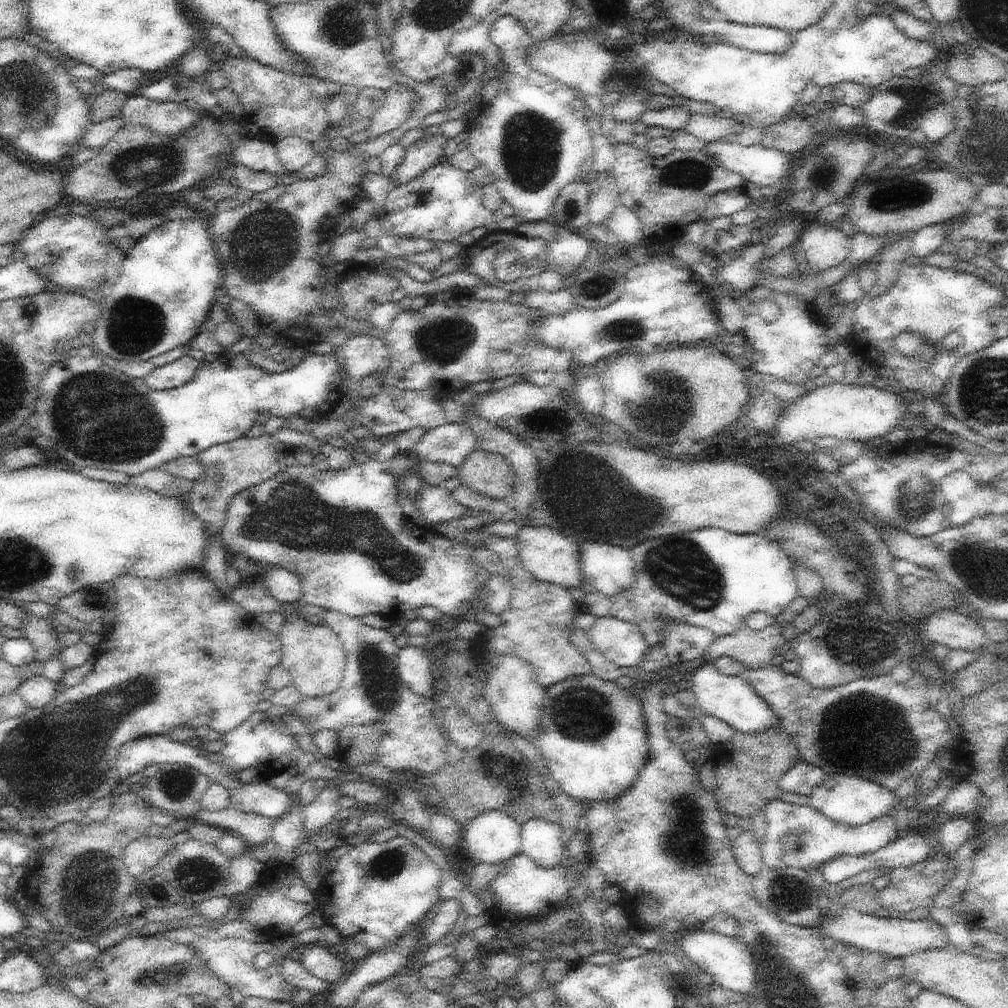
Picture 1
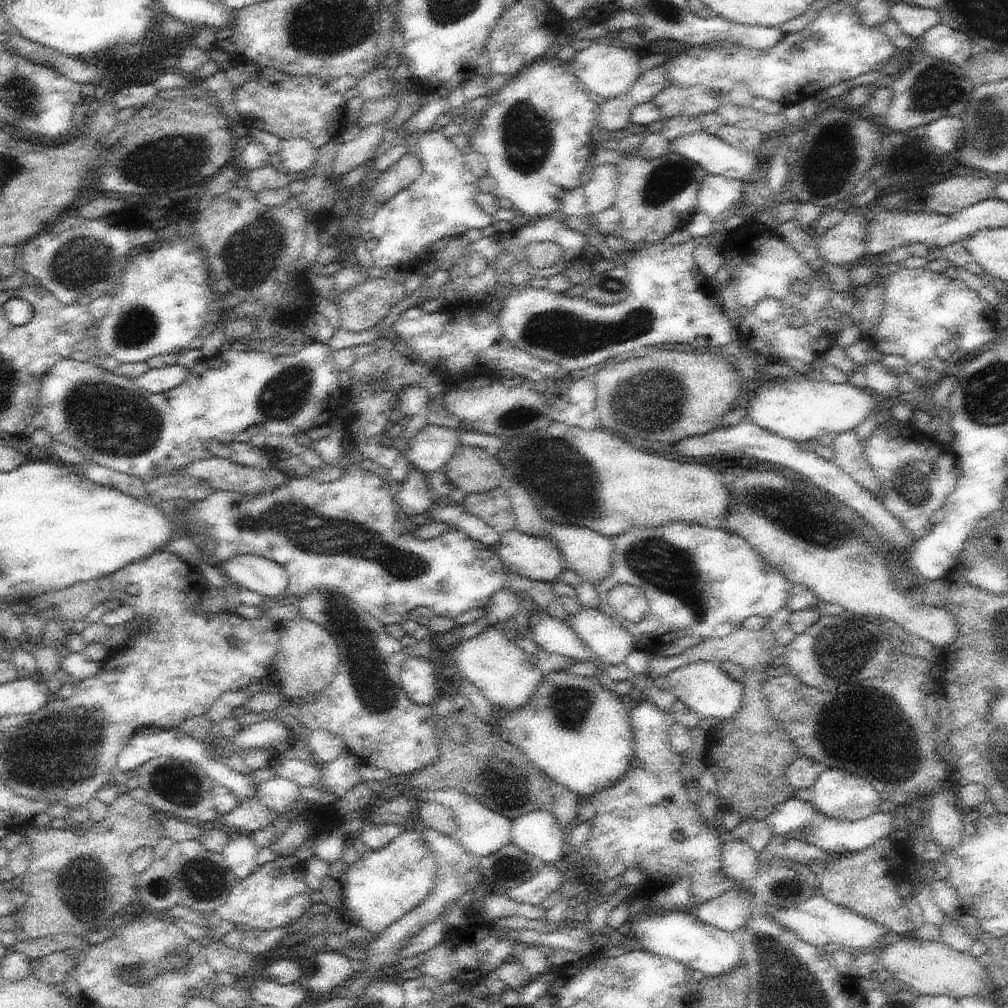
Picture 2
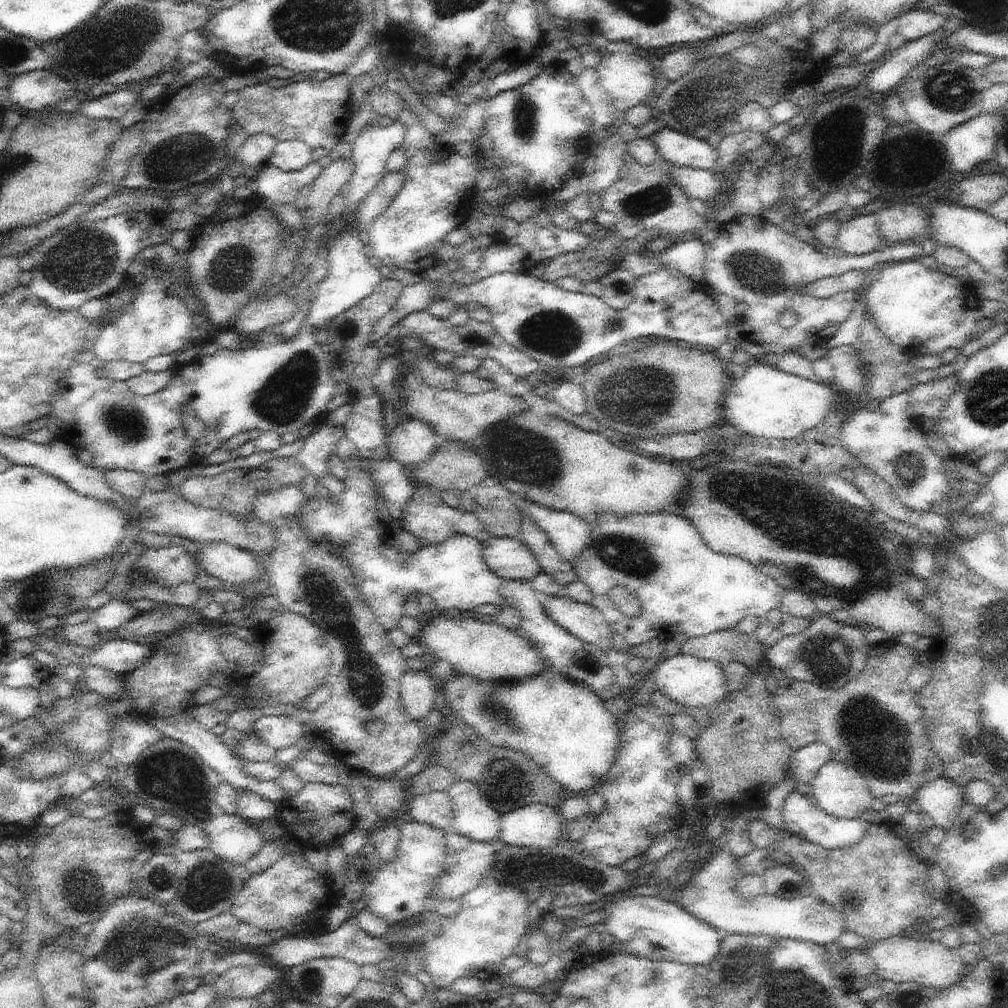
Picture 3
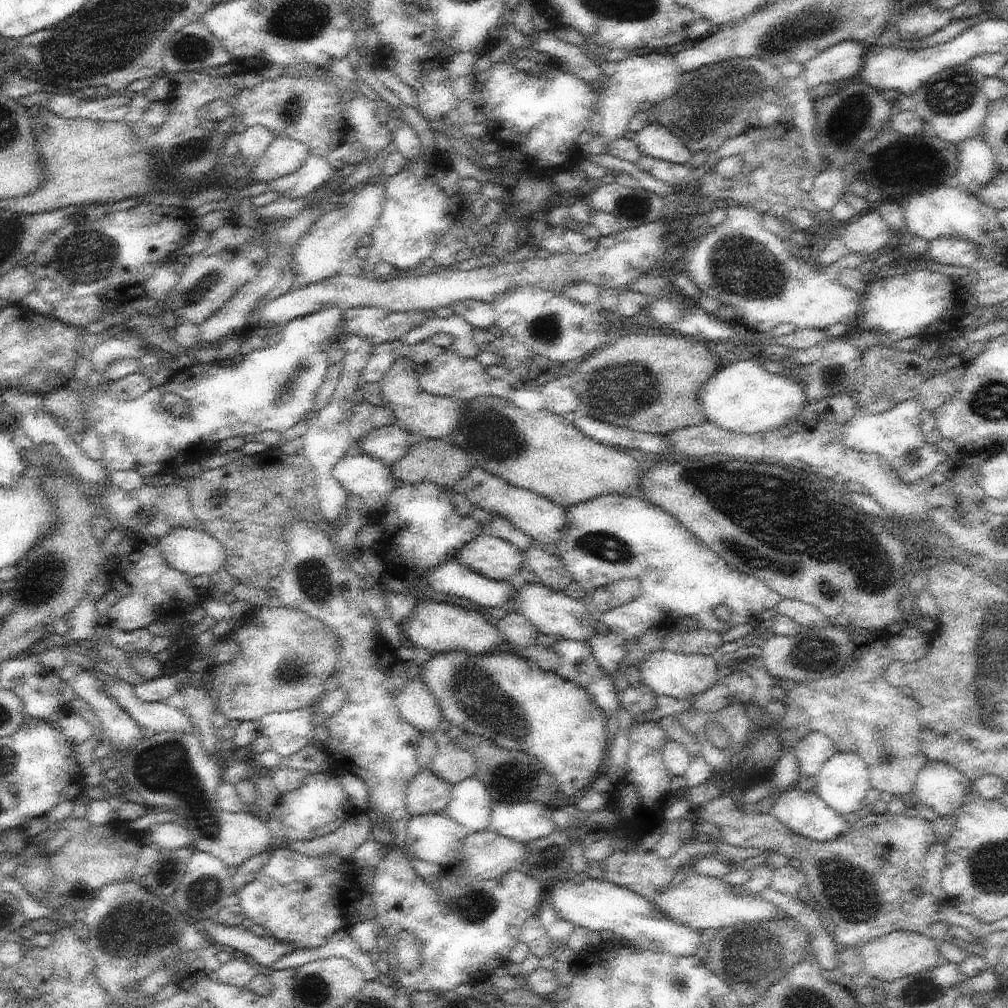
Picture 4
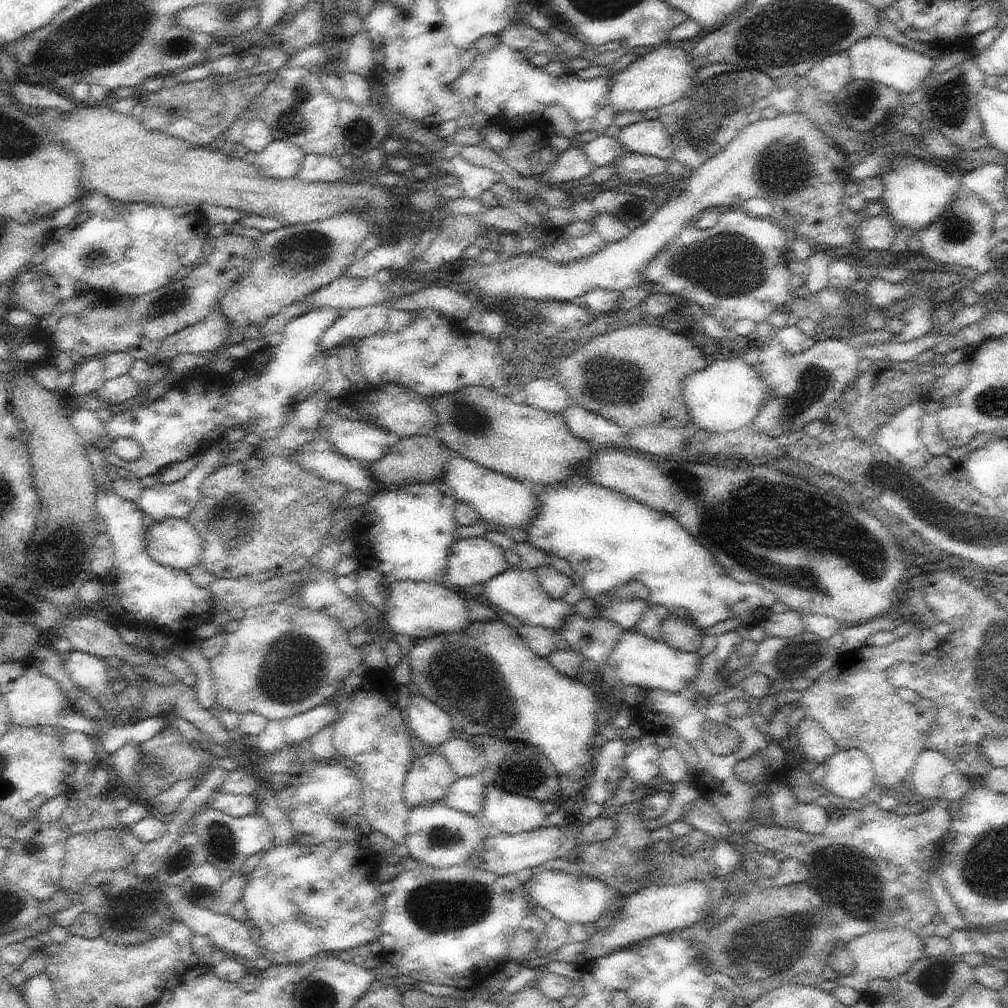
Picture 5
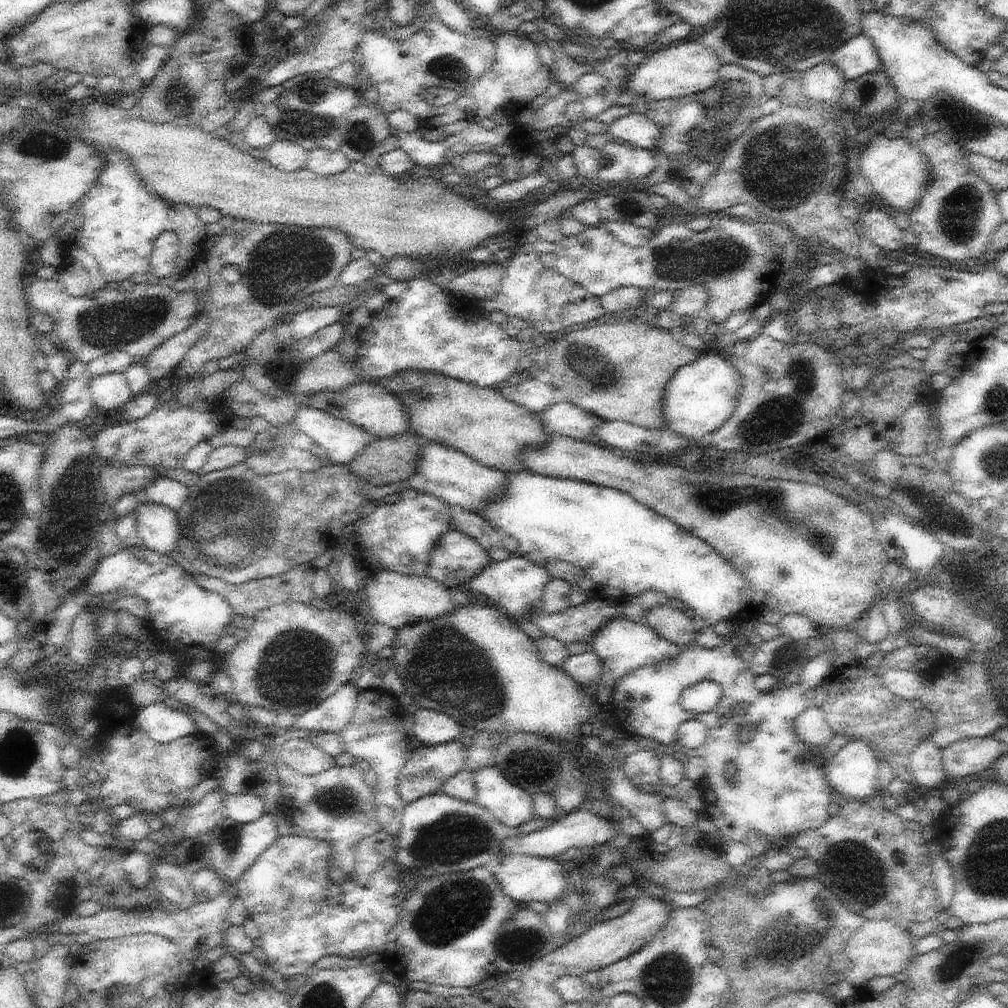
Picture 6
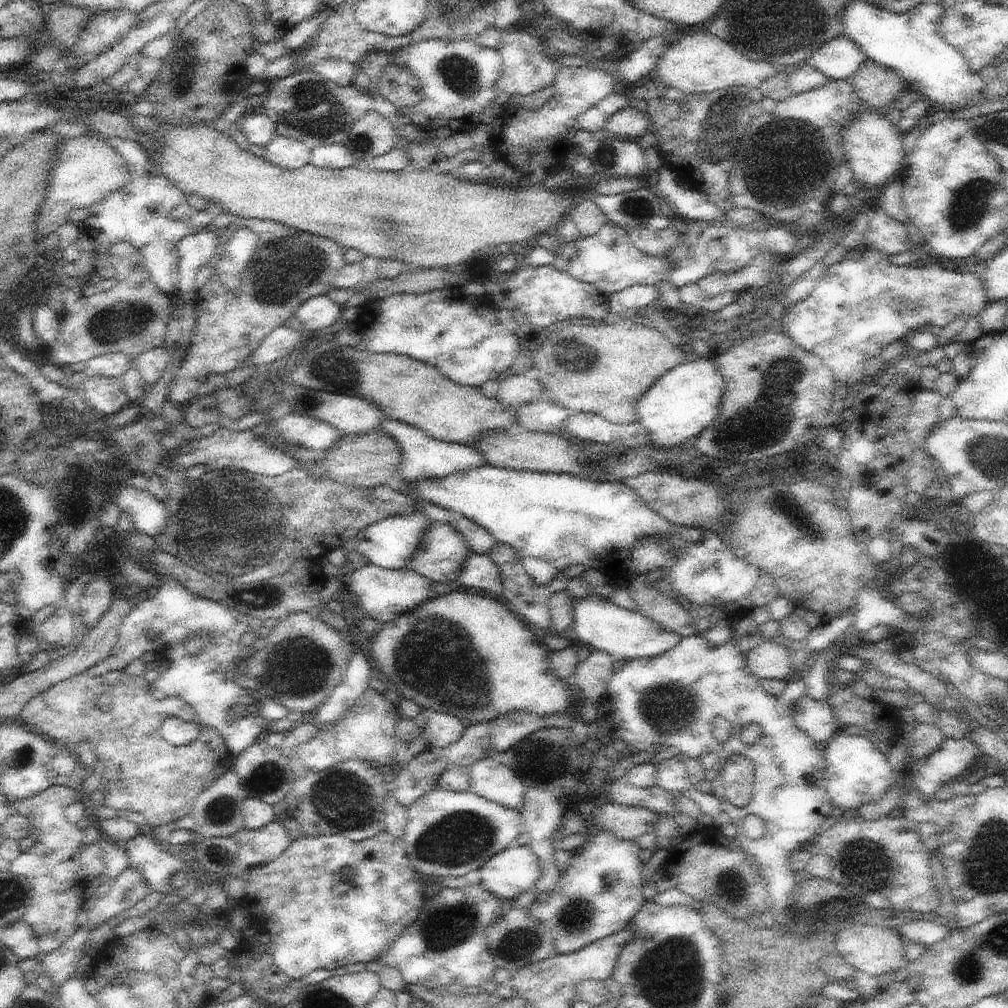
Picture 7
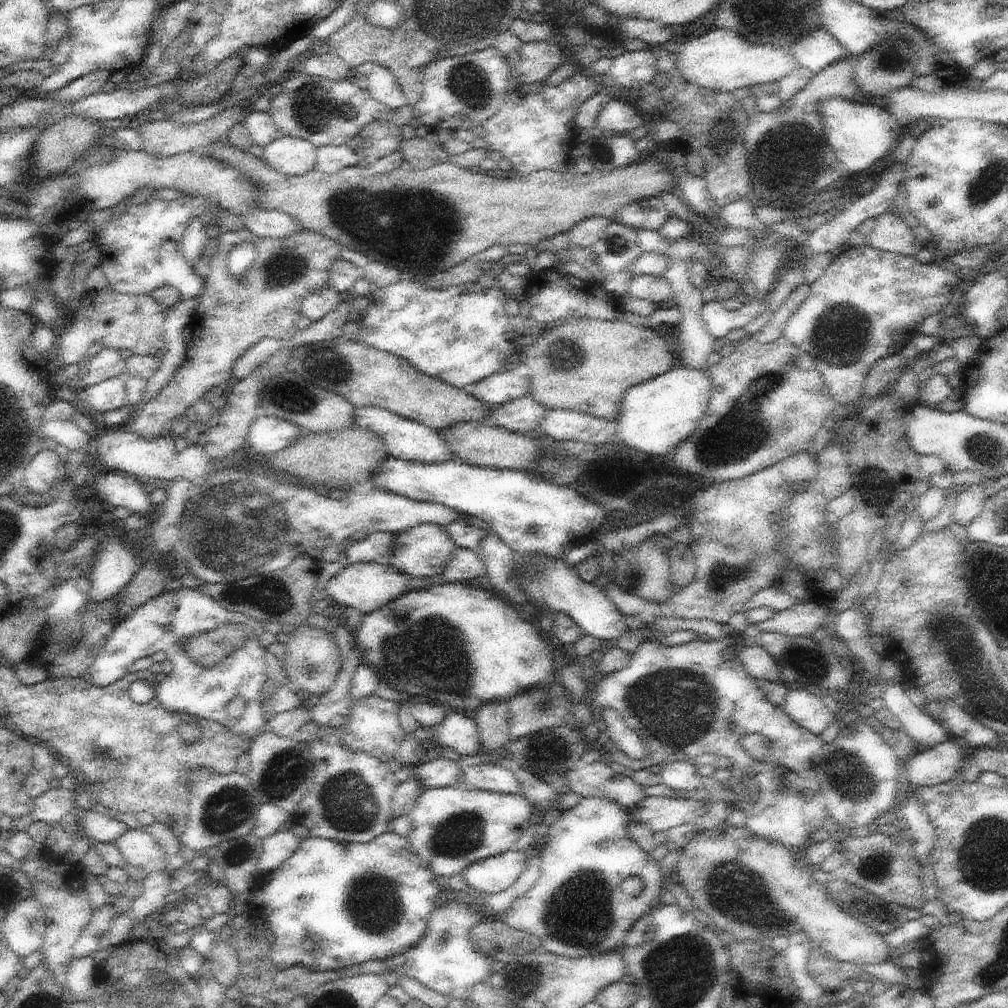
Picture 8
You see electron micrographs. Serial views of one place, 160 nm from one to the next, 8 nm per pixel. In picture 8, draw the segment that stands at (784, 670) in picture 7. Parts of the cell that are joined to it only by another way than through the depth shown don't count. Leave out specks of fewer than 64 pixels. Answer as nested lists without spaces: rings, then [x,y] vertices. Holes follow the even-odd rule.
[[[741,646],[738,658],[750,676],[763,681],[776,682],[780,669],[772,655],[762,646]]]

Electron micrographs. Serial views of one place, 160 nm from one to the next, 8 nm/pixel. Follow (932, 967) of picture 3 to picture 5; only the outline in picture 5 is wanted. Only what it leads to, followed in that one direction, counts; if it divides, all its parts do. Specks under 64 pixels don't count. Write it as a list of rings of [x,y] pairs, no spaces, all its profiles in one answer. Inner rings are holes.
[[[904,927],[872,929],[849,940],[846,947],[852,953],[855,969],[846,978],[836,980],[833,986],[848,986],[859,994],[868,992],[870,983],[874,979],[884,979],[894,983],[896,978],[904,974],[917,960],[928,957],[924,952],[924,941]]]

